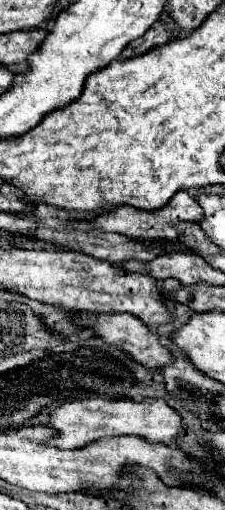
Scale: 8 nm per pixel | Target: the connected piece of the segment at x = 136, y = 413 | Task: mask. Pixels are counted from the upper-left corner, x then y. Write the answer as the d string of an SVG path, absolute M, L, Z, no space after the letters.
M102 397L78 399L64 403L56 411L52 411L50 417L52 417L50 427L54 427L58 433L52 445L60 449L78 449L102 437L120 437L120 435L140 435L146 437L148 441L176 445L176 439L182 431L182 417L164 399L144 399L144 401L134 399L106 401Z

